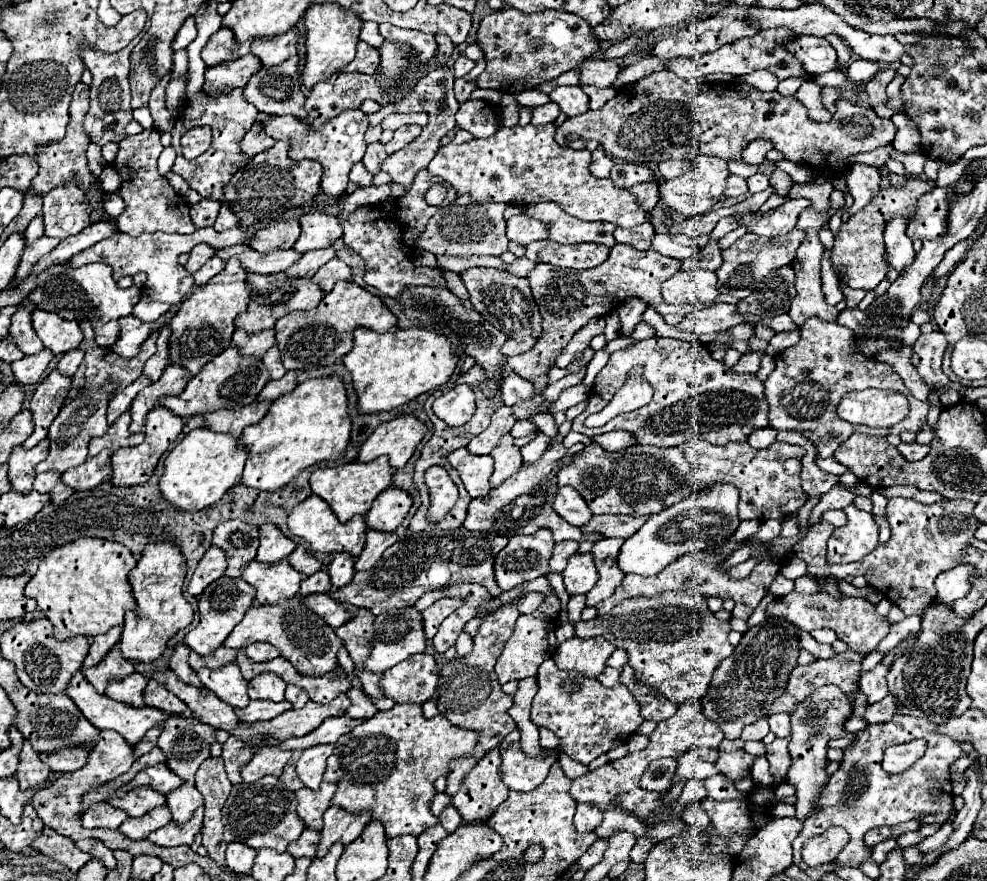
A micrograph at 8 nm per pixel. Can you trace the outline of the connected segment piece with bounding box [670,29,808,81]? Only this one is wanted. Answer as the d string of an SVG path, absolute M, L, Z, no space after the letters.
M764 29L754 37L736 41L732 45L724 45L718 51L708 53L700 59L672 59L670 71L676 73L678 77L684 77L686 81L700 79L700 77L706 77L710 73L726 73L726 75L742 77L742 75L748 75L748 73L758 71L758 69L772 71L778 77L778 81L788 79L788 77L806 77L808 73L802 67L802 63L796 57L792 57L792 53L788 53L788 49L786 49L786 41L790 41L792 37L796 37L796 35L790 29Z

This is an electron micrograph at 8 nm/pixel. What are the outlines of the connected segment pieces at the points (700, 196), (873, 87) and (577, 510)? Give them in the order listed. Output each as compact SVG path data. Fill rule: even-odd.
M700 155L698 163L688 173L660 185L660 199L668 209L682 213L686 217L708 213L718 201L724 199L724 185L726 185L728 175L730 175L730 171L728 171L728 163L724 159Z
M878 71L868 83L864 83L864 93L874 113L880 118L890 119L896 112L888 107L888 95L886 95L888 81L890 81L888 71Z
M560 487L558 489L556 501L554 501L554 511L560 517L564 517L570 525L576 525L576 527L582 527L592 517L592 511L588 509L586 501L572 487Z

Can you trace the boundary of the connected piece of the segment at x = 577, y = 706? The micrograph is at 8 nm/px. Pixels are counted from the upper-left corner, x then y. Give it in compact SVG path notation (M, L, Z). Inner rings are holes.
M546 659L540 665L536 679L538 679L540 689L532 701L531 721L539 728L544 727L550 729L552 733L556 733L562 741L562 751L570 759L580 761L584 765L594 761L598 755L604 755L610 749L618 747L644 721L640 717L640 707L638 707L636 699L620 683L614 685L614 689L612 689L612 687L604 687L596 679L588 679L588 677L584 677L584 681L578 681L578 679L574 679L574 673L560 671L556 667L554 659ZM566 679L578 681L582 685L582 689L578 693L564 693L560 685Z

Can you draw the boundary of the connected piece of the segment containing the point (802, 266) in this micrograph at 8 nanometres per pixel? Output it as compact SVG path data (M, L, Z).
M806 209L798 217L798 223L796 223L796 229L806 233L806 239L802 241L802 245L796 251L796 257L792 259L792 269L796 273L796 283L794 285L796 285L798 295L792 299L792 309L788 311L788 315L794 319L796 325L802 325L810 317L818 317L822 321L836 321L836 317L838 317L838 309L830 307L826 303L824 293L822 293L822 281L820 281L820 261L822 261L822 255L824 255L824 245L818 239L818 231L822 229L822 225L826 221L828 221L828 215L820 215L820 213L814 213L814 211Z

